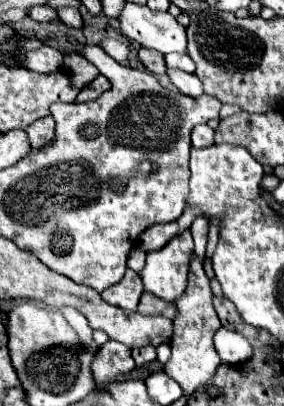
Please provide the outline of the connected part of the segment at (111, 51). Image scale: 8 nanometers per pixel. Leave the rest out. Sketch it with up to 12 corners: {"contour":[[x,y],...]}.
{"contour":[[104,39],[100,45],[110,57],[126,65],[128,49],[116,39]]}

